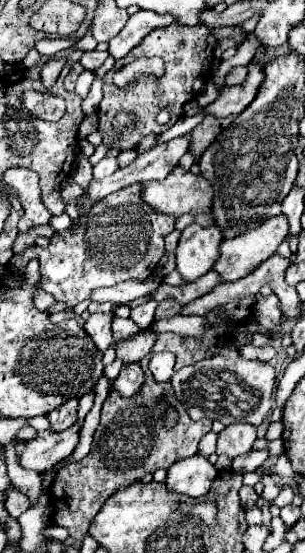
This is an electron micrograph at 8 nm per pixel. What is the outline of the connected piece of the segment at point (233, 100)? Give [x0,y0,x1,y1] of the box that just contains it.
[185,61,265,118]

